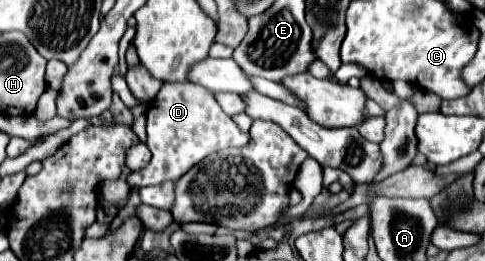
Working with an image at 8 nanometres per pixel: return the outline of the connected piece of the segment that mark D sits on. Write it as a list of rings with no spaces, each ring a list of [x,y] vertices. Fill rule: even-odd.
[[[165,83],[157,97],[147,107],[147,147],[153,153],[149,167],[135,171],[127,177],[131,187],[161,185],[165,181],[177,181],[191,167],[203,161],[207,155],[229,147],[243,147],[249,141],[247,133],[241,133],[229,115],[219,107],[215,93],[195,83]]]

